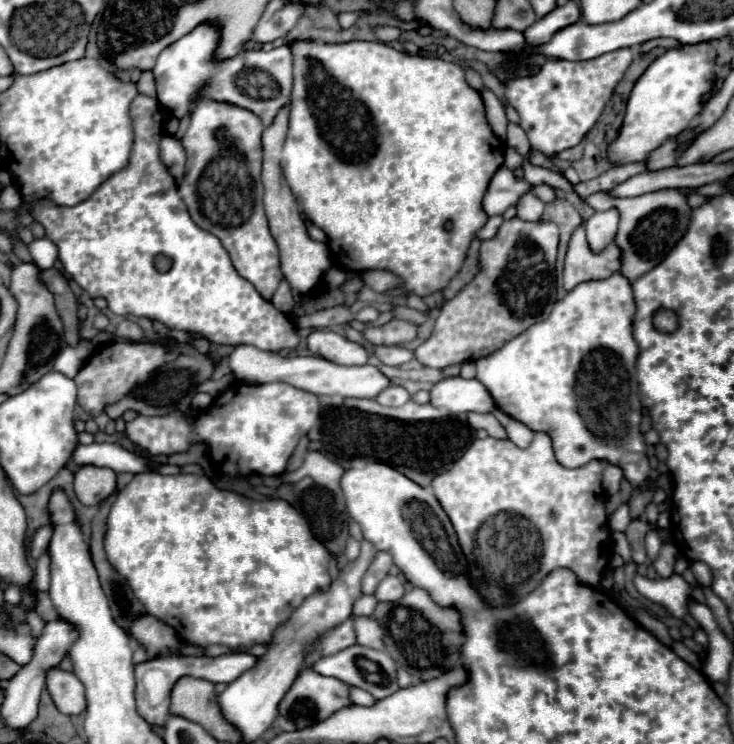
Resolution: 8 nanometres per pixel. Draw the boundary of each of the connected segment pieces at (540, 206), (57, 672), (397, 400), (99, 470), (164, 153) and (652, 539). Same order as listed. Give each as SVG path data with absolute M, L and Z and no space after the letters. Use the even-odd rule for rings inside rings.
M526 192L518 200L516 208L518 208L518 218L522 218L522 220L540 220L542 210L544 210L544 202L538 196L534 196L532 192Z
M58 666L46 672L46 690L62 714L80 714L86 710L86 696L82 682Z
M388 386L386 390L382 390L382 394L378 394L378 398L374 398L378 404L382 406L400 406L410 398L410 394L400 388L400 386Z
M80 466L74 474L74 492L86 506L106 500L116 488L116 472L102 466Z
M172 134L162 136L160 156L162 156L162 162L166 164L166 168L170 170L170 174L174 178L182 178L184 162L186 162L186 150L184 150L182 142L176 136L172 136Z
M650 530L650 532L646 534L644 542L646 542L646 552L648 552L648 558L650 558L650 560L656 560L663 545L663 541L660 536L656 534L656 530Z

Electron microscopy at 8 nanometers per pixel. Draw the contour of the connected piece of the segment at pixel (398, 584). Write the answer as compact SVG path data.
M386 576L378 588L376 588L376 598L380 602L394 602L394 598L402 598L406 594L406 582L402 576Z

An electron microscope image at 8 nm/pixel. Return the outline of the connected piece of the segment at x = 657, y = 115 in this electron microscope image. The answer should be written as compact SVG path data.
M710 42L684 44L682 48L664 50L664 54L658 56L636 80L626 102L626 114L618 130L618 138L614 138L614 142L610 142L606 148L606 160L612 166L644 162L650 152L654 152L666 140L676 138L700 118L706 106L702 98L714 90L714 84L716 72Z

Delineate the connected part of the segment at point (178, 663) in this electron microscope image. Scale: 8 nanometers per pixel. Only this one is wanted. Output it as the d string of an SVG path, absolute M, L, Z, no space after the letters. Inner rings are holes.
M222 654L222 656L158 656L148 662L134 666L134 678L136 678L136 706L138 714L150 724L150 726L164 726L168 714L170 714L170 692L178 678L182 676L194 676L204 678L210 682L226 682L230 684L236 680L242 672L252 668L256 662L250 654Z

